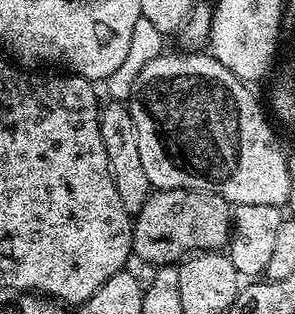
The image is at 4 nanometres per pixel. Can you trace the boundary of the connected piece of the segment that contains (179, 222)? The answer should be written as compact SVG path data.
M168 189L160 191L151 190L148 201L144 201L137 215L133 216L134 242L133 255L143 258L152 266L168 267L177 265L183 259L197 255L203 251L221 252L229 244L230 232L232 230L232 205L224 197L220 197L211 191L193 191L192 189Z

